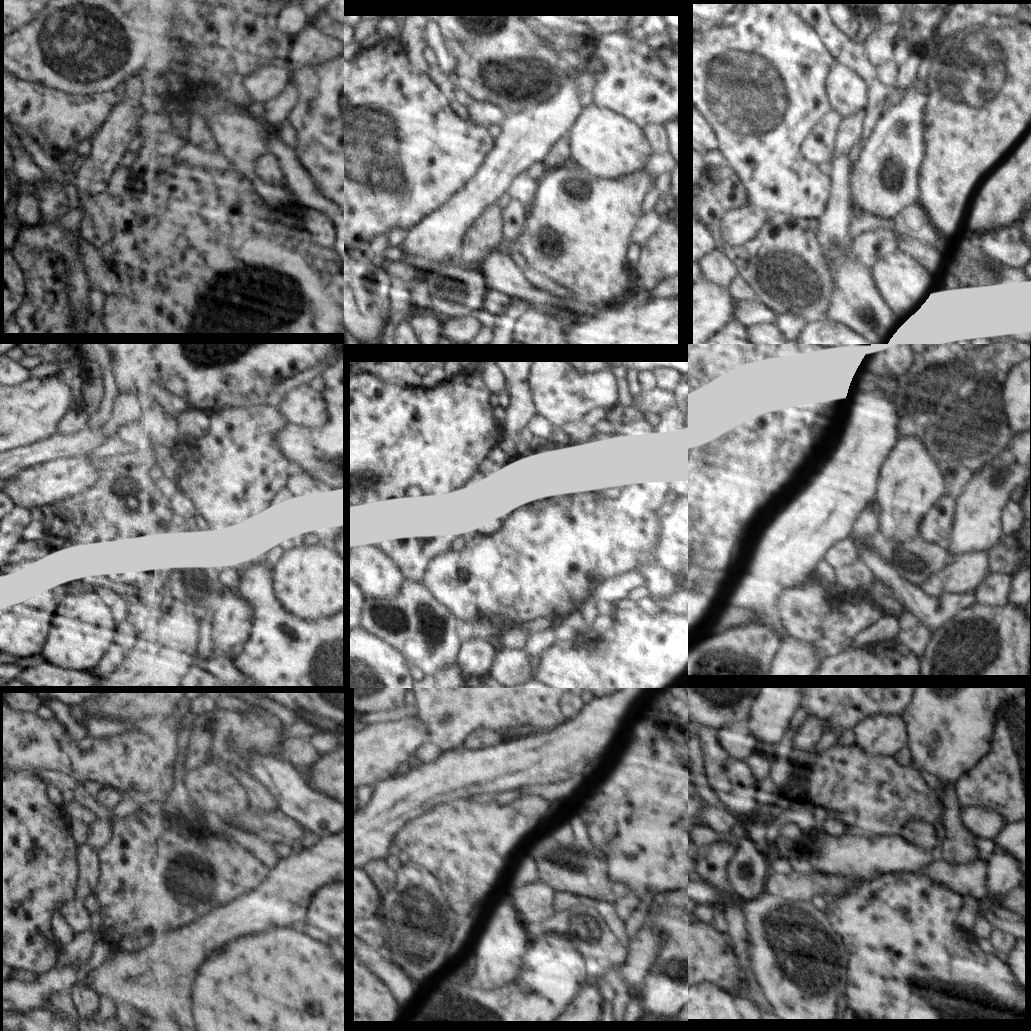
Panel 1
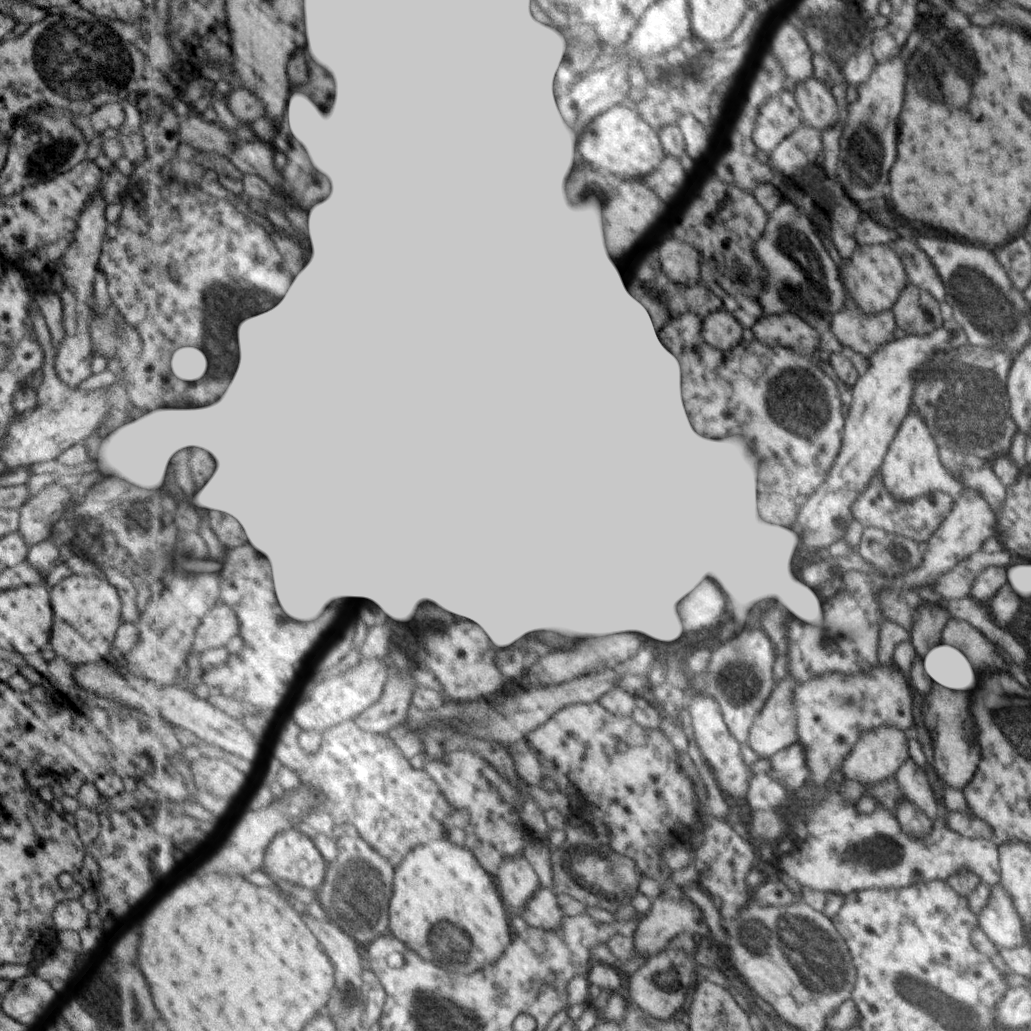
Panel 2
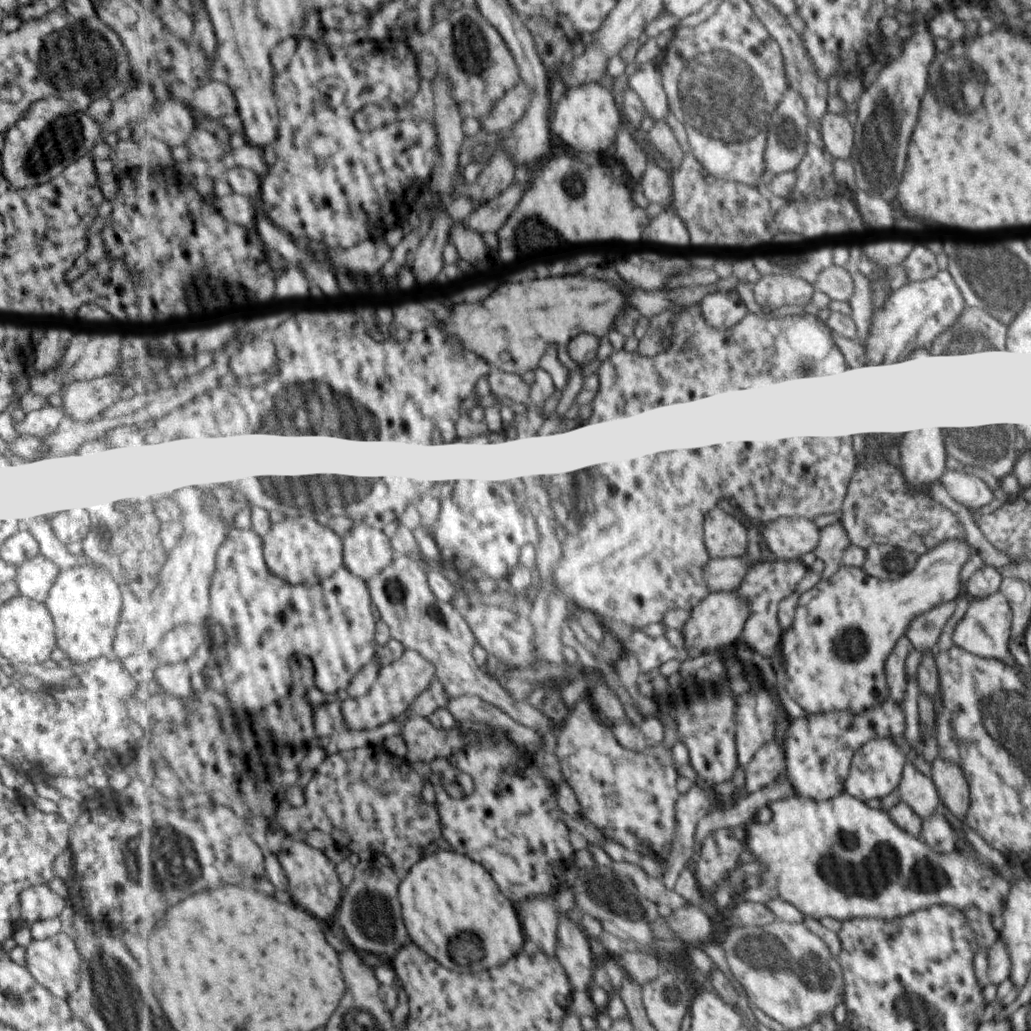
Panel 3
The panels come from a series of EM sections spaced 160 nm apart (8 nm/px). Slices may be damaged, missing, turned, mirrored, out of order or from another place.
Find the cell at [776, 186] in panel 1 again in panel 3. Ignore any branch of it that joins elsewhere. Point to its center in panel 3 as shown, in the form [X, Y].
[724, 81]

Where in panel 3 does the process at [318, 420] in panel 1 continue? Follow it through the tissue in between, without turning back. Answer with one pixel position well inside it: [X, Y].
[257, 357]

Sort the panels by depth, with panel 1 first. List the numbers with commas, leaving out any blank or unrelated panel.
1, 2, 3

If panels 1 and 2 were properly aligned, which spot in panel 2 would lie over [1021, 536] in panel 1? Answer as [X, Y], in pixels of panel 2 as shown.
[1022, 533]

